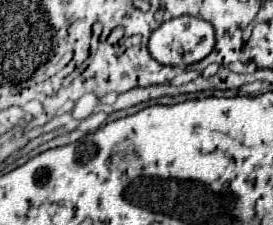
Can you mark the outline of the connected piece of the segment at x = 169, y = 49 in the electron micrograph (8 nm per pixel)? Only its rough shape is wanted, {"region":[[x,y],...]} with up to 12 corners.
{"region":[[201,17],[165,21],[149,39],[163,65],[193,65],[215,47]]}

